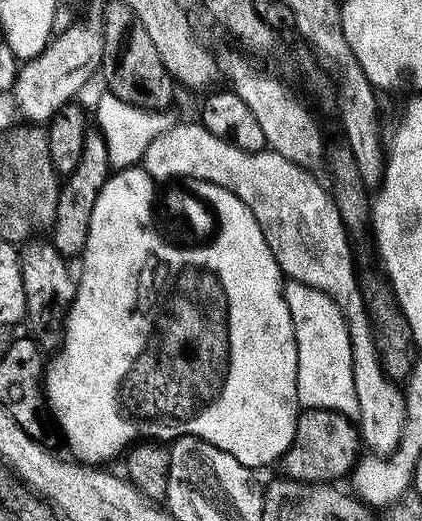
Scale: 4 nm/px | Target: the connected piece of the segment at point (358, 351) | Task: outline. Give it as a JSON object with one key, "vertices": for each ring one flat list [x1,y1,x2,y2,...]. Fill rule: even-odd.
{"vertices":[[199,122,193,124,173,123,150,146,146,146,142,166,154,178,174,178,189,176,202,178,206,182,214,182,217,190,223,190,228,196,237,198,254,214,260,223,262,234,278,262,281,273,288,280,297,280,311,288,317,288,340,307,340,315,348,322,350,334,350,350,352,351,352,369,354,370,354,394,358,394,358,431,363,447,377,456,391,456,400,446,406,406,403,391,382,370,382,362,378,362,378,350,374,346,374,334,370,326,370,318,366,314,364,299,360,293,358,271,352,265,352,250,348,231,344,229,342,218,338,214,338,206,331,198,329,189,315,180,309,169,290,162,290,158,282,158,282,154,271,150,262,152,243,152,238,146,230,146,230,142,222,142,222,138,214,138,210,130,206,130]]}

